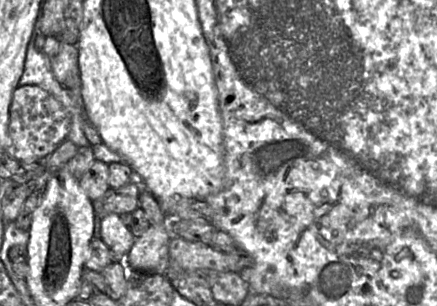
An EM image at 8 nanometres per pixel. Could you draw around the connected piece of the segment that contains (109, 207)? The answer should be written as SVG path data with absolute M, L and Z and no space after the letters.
M135 179L120 188L109 187L93 202L95 218L102 220L108 214L121 215L133 212L139 207L141 188L141 184Z

